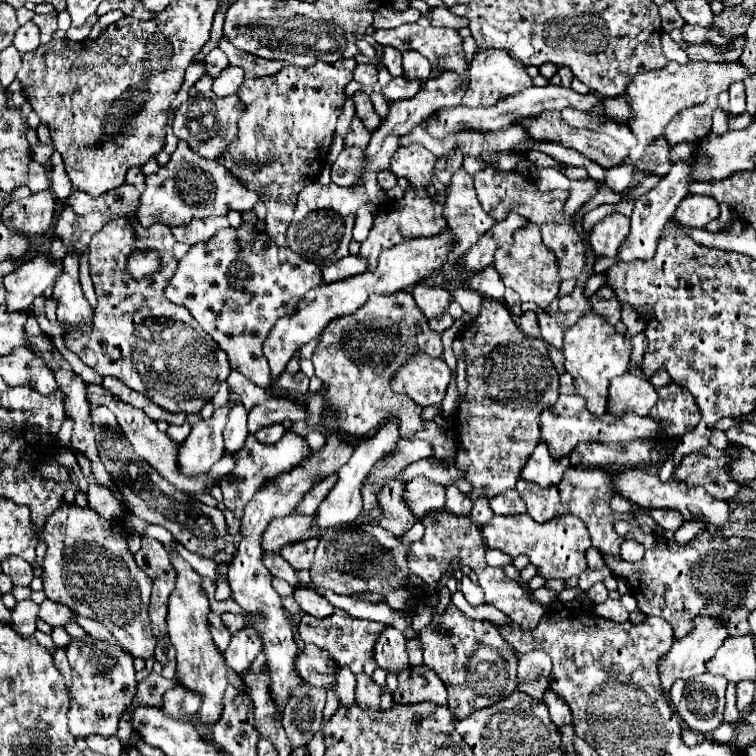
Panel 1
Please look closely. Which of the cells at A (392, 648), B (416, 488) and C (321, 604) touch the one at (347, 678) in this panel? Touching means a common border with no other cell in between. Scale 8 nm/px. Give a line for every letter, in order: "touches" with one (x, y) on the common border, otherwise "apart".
A: apart
B: apart
C: apart

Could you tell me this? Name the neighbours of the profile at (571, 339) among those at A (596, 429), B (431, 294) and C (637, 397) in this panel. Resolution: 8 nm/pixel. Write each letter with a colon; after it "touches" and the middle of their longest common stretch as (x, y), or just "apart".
A: touches (587, 407)
B: apart
C: touches (608, 388)

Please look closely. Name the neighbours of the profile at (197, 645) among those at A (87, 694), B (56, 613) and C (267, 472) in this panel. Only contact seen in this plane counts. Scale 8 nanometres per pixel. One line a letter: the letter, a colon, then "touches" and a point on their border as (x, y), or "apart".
A: apart
B: apart
C: apart

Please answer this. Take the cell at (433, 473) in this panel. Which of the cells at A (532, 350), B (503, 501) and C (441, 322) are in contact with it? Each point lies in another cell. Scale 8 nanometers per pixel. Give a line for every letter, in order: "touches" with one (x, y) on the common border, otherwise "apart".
A: touches (459, 469)
B: apart
C: apart

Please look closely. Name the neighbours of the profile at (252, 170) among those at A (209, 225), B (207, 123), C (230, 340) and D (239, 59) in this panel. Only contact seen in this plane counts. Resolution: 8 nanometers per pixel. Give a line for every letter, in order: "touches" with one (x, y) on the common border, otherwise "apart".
A: apart
B: touches (237, 124)
C: touches (271, 239)
D: touches (264, 76)

